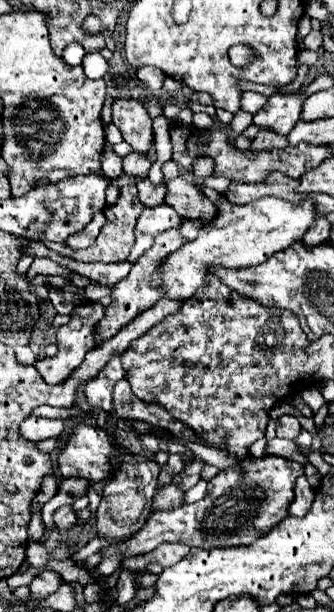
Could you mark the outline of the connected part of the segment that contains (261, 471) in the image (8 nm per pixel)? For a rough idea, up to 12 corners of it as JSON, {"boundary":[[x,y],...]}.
{"boundary":[[240,460],[200,502],[152,512],[128,542],[252,544],[288,516],[302,464]]}

